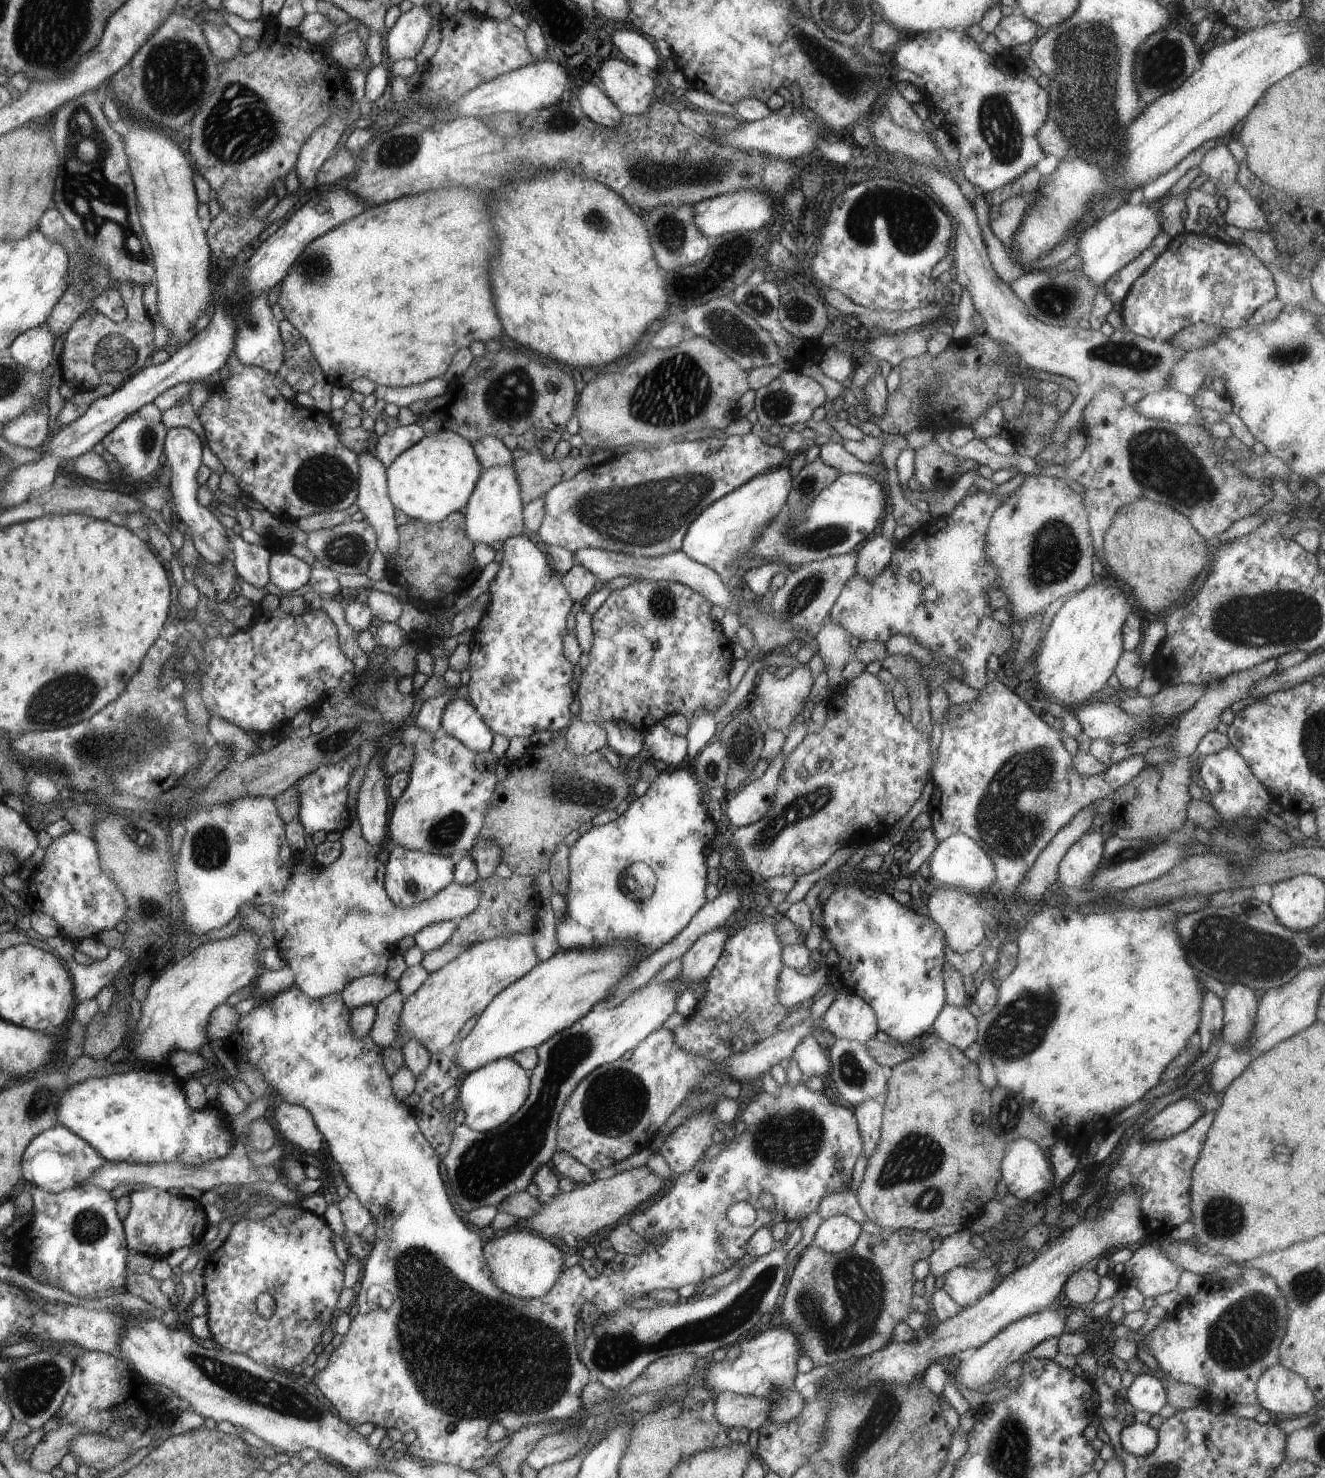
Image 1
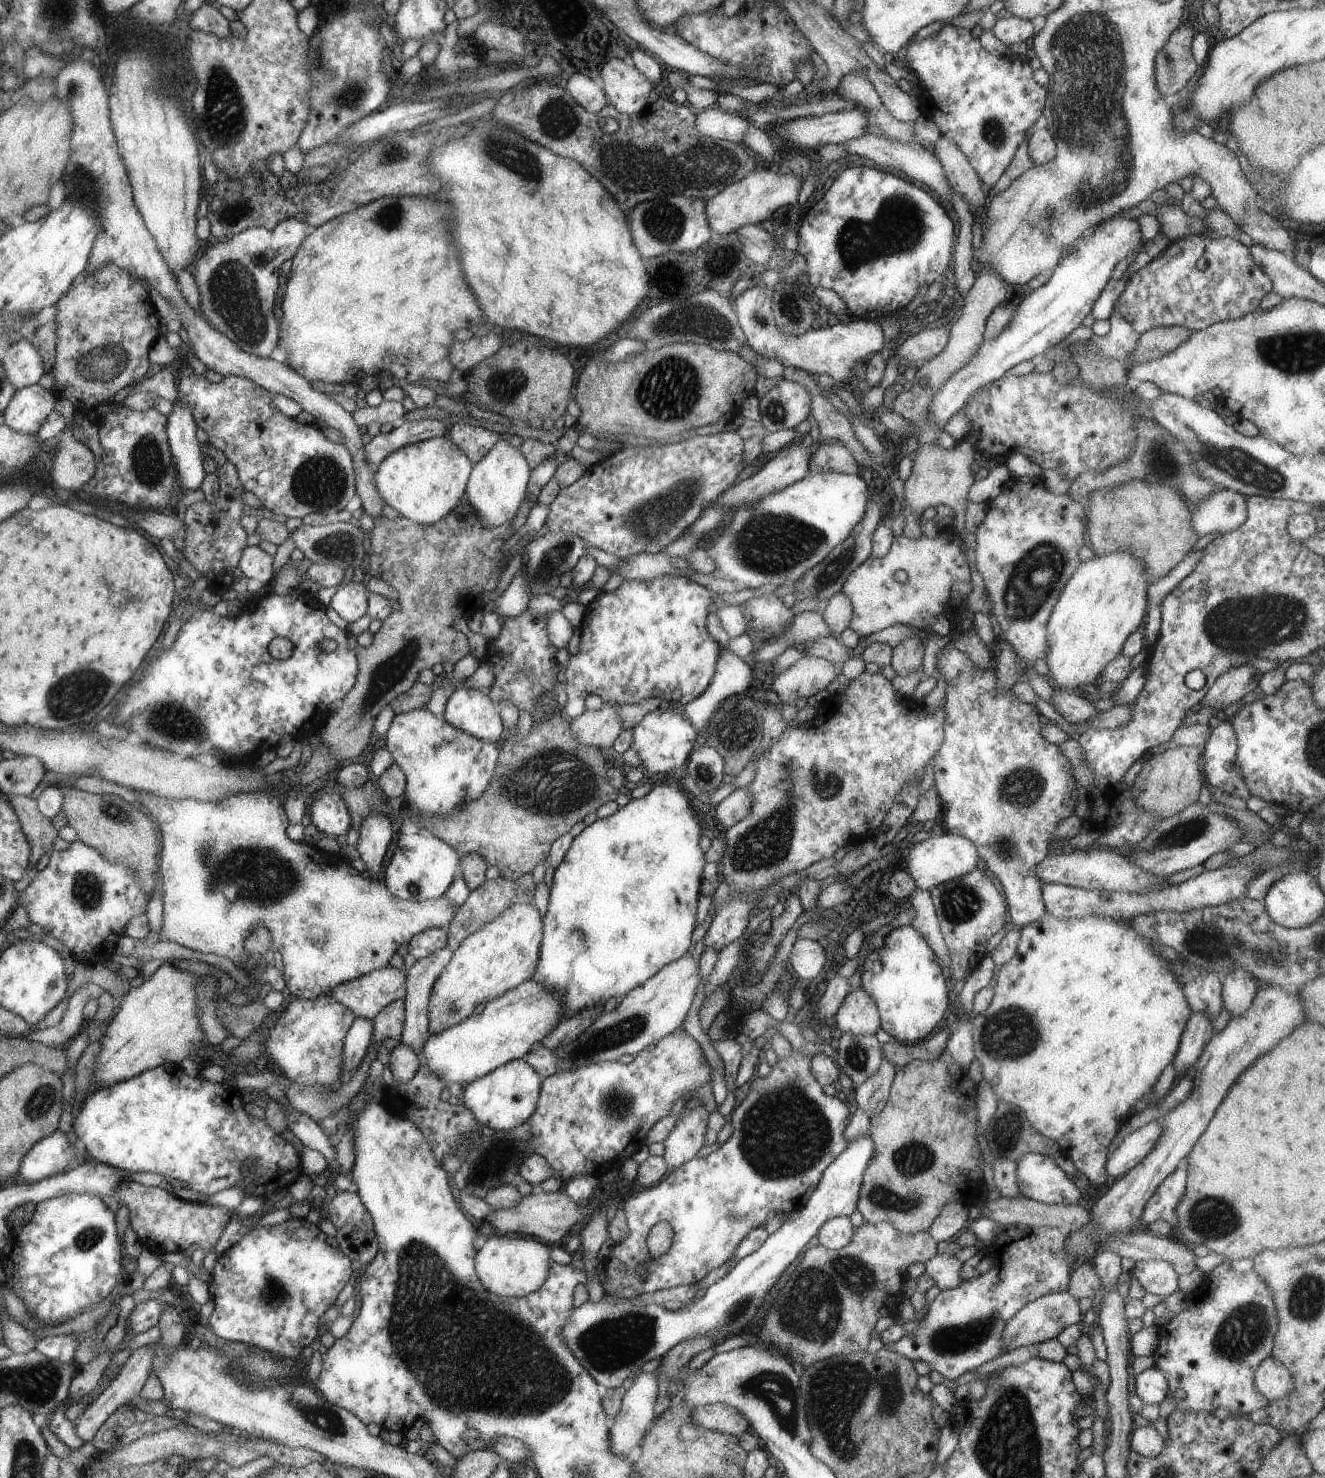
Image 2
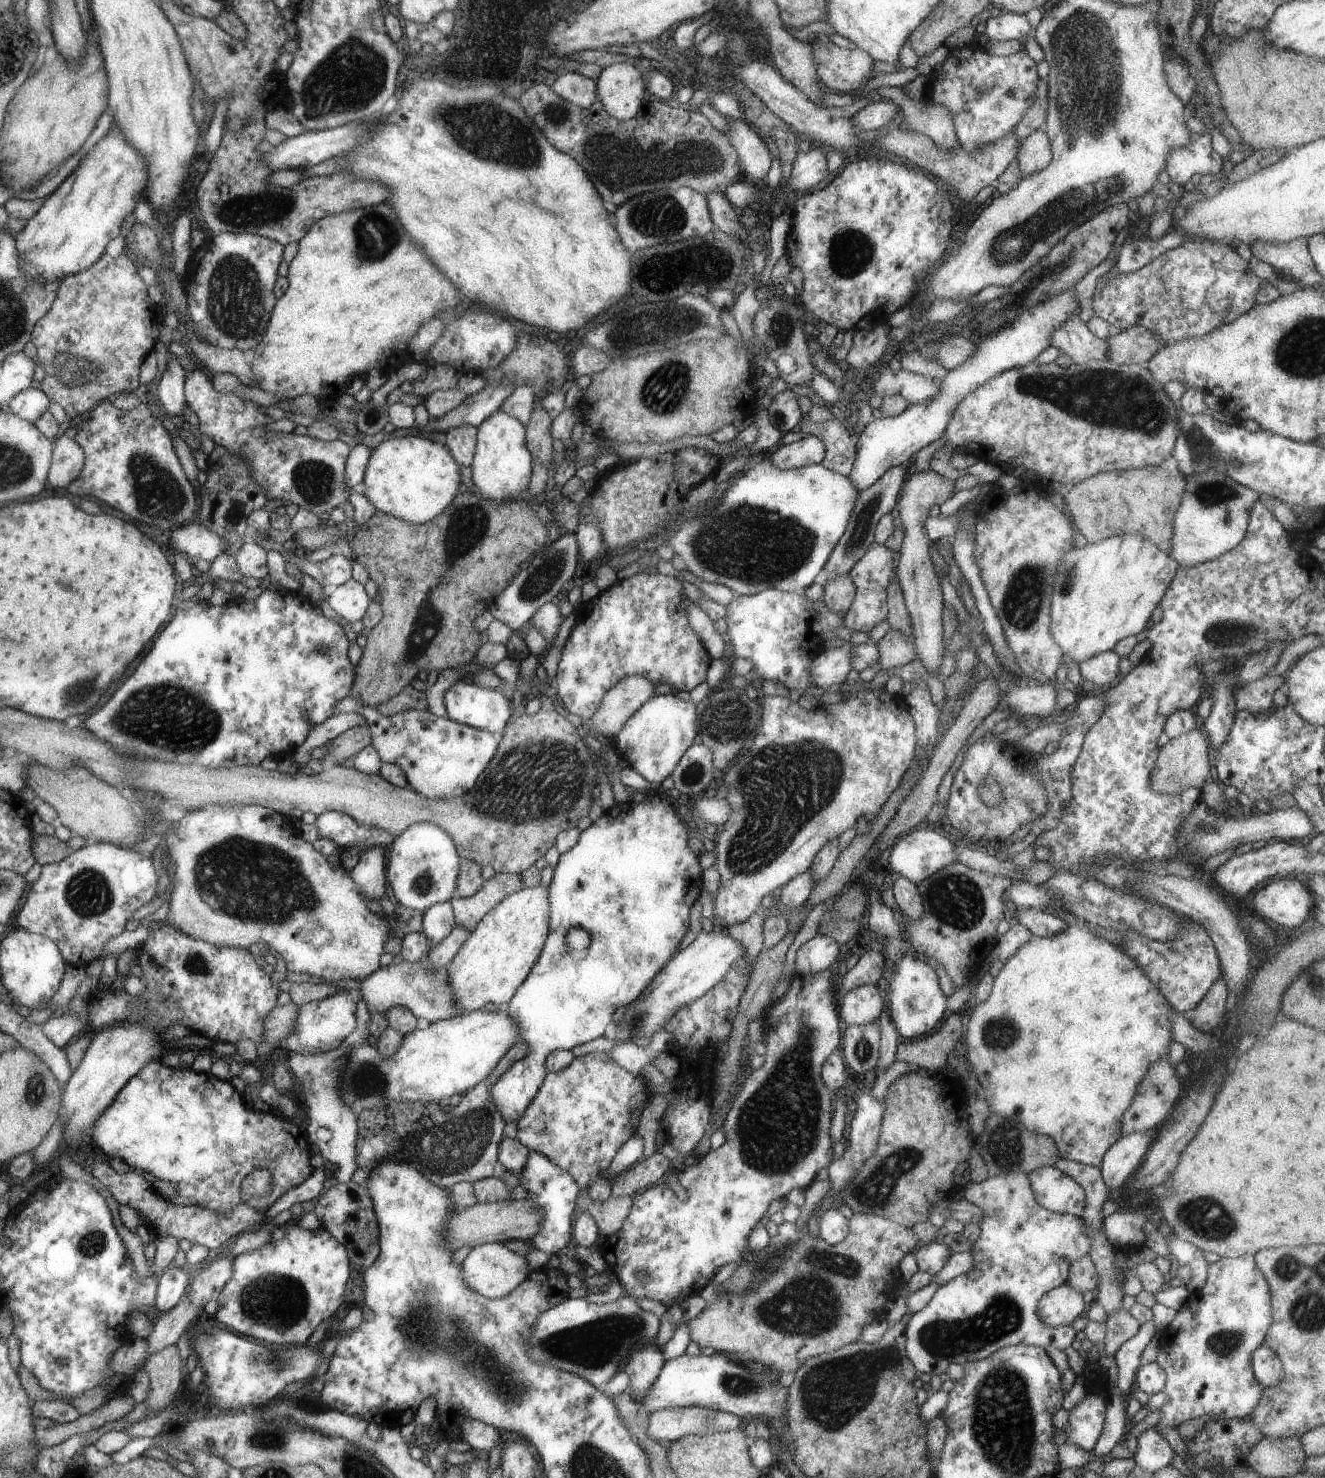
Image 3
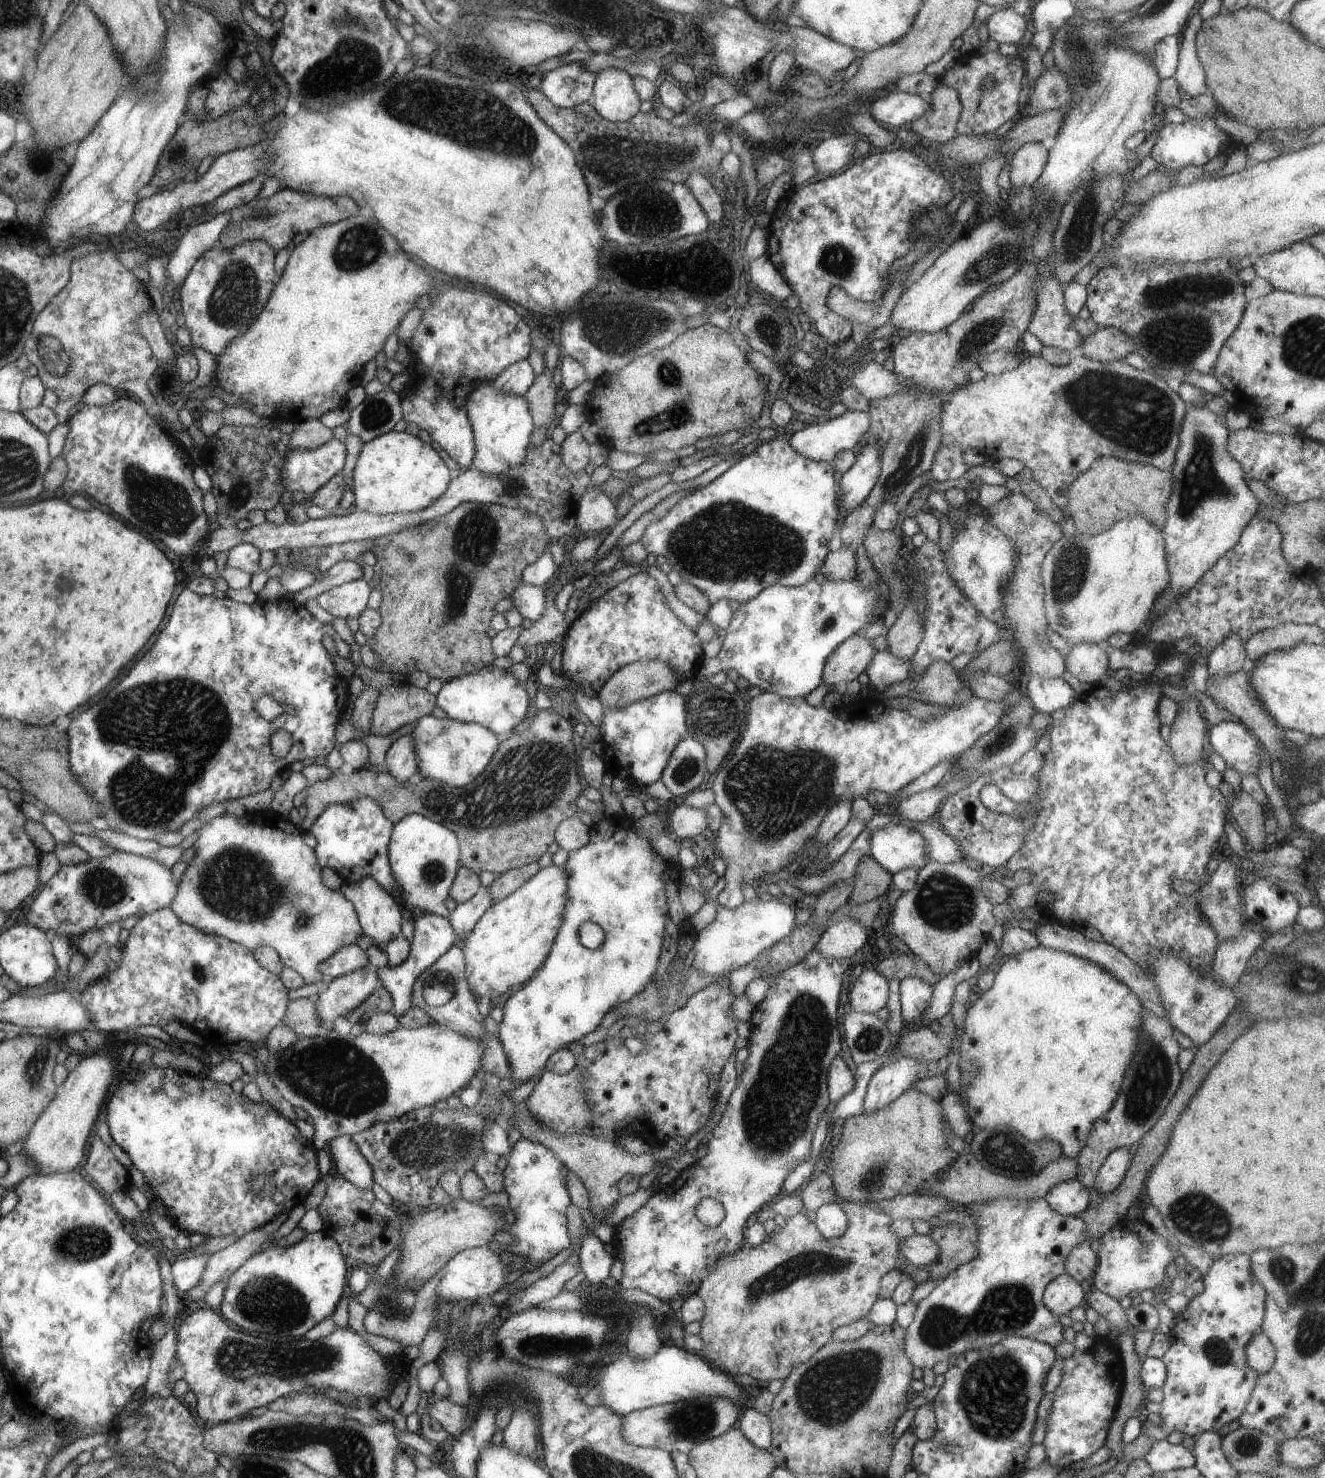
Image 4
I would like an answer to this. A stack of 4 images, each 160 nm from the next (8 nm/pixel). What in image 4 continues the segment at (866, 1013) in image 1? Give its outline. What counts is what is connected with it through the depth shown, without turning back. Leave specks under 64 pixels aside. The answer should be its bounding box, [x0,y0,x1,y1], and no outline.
[850,966,889,1013]

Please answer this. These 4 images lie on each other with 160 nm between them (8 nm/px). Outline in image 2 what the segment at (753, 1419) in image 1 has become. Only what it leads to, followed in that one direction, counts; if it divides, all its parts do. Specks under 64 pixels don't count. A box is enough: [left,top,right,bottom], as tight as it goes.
[690,1404,750,1437]

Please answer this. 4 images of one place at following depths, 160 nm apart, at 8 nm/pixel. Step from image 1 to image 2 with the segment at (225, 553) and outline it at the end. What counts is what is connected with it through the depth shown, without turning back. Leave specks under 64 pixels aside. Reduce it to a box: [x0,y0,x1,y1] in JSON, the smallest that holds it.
[169,403,206,492]

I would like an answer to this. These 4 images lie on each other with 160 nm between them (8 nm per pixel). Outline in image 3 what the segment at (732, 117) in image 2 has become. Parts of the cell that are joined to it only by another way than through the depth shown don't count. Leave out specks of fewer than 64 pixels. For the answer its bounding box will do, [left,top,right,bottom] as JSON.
[724,118,772,181]

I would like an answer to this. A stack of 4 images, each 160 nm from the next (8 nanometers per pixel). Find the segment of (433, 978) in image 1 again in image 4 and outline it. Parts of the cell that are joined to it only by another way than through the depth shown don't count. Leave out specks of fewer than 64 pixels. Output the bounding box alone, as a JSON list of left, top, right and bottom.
[463,865,568,1017]

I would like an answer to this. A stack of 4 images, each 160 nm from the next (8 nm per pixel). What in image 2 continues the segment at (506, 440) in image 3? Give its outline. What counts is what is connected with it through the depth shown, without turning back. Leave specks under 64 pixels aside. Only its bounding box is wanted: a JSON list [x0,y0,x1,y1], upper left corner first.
[466,436,530,527]

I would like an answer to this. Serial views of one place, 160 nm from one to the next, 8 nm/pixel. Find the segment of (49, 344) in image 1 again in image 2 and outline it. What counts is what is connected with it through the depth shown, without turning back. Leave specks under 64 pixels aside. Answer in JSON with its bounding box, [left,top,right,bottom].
[1,337,46,389]

